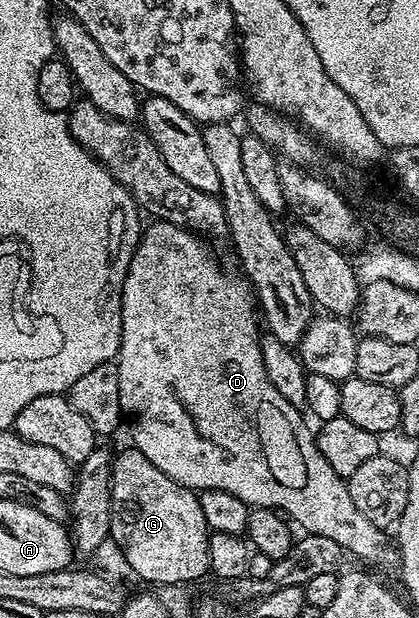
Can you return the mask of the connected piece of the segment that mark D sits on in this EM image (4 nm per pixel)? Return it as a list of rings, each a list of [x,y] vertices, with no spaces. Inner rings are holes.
[[[151,221],[151,224],[142,228],[139,236],[139,244],[133,253],[133,261],[129,261],[129,273],[125,273],[125,285],[121,289],[121,333],[123,334],[119,341],[119,353],[117,362],[119,365],[119,380],[121,381],[121,405],[123,406],[123,413],[126,422],[131,422],[131,439],[130,442],[141,453],[145,453],[145,457],[149,461],[153,461],[153,465],[157,465],[157,469],[161,469],[161,473],[165,473],[165,477],[173,477],[173,481],[177,481],[183,487],[189,487],[192,491],[198,493],[200,491],[208,491],[209,489],[225,489],[225,493],[233,493],[233,497],[241,497],[241,501],[245,501],[247,506],[252,507],[273,507],[278,509],[284,516],[289,517],[292,524],[298,525],[300,523],[304,528],[302,529],[308,535],[320,535],[321,537],[332,538],[337,541],[337,545],[343,548],[348,556],[356,555],[363,563],[372,563],[375,567],[387,567],[398,564],[399,553],[396,544],[393,542],[386,530],[377,525],[373,525],[373,521],[369,521],[369,517],[363,516],[357,509],[357,505],[353,505],[353,497],[349,497],[349,489],[347,488],[347,480],[342,479],[337,473],[333,473],[333,467],[329,465],[329,461],[325,461],[325,457],[321,457],[319,452],[319,444],[313,431],[307,428],[307,423],[303,420],[304,412],[300,408],[289,405],[289,401],[285,401],[285,397],[281,397],[281,393],[277,393],[277,389],[273,389],[273,381],[269,381],[269,373],[265,369],[265,361],[261,361],[261,345],[259,344],[261,338],[261,315],[257,310],[257,300],[254,291],[251,290],[251,284],[247,282],[242,274],[230,275],[229,272],[223,271],[221,264],[215,260],[215,255],[203,243],[204,240],[200,238],[196,232],[188,231],[186,227],[178,227],[173,223],[165,223],[162,221]]]

